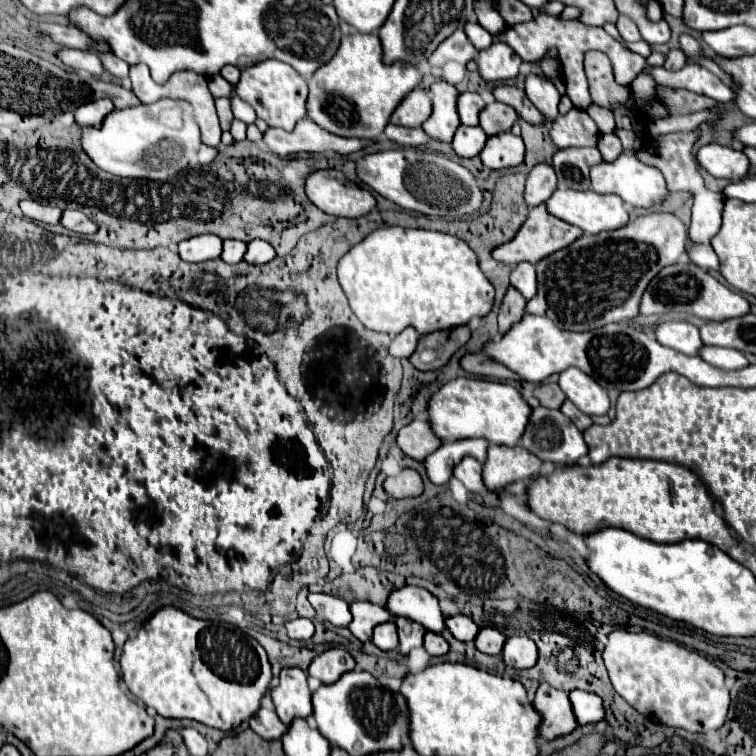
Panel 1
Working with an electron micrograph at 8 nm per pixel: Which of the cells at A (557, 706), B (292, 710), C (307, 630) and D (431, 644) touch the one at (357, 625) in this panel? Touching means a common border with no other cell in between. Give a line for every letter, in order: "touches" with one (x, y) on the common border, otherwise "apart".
A: apart
B: apart
C: apart
D: apart

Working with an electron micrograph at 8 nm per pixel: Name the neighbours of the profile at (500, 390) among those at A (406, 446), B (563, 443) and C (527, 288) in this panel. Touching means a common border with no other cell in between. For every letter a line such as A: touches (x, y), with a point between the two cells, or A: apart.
A: touches (431, 430)
B: touches (524, 426)
C: apart

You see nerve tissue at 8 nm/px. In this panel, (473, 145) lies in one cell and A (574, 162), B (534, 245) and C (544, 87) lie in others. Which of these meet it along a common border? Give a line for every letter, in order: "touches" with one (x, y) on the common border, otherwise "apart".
A: apart
B: apart
C: apart

